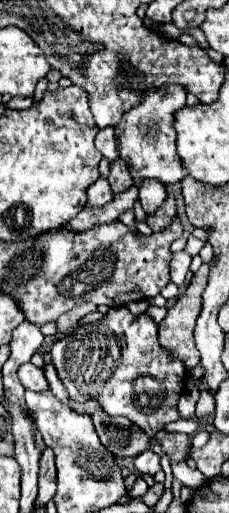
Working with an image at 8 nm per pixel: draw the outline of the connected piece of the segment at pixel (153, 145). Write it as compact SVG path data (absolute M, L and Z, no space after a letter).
M168 84L164 88L148 92L144 104L132 108L132 112L126 112L122 116L122 122L116 126L118 150L120 158L128 162L134 180L140 182L144 178L156 178L164 184L172 184L188 176L188 170L182 166L182 160L176 152L176 130L174 130L174 114L180 108L184 108L184 104L186 104L184 88Z

